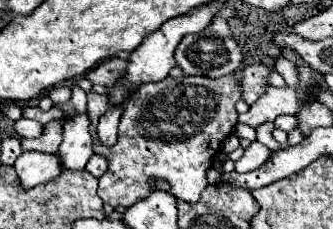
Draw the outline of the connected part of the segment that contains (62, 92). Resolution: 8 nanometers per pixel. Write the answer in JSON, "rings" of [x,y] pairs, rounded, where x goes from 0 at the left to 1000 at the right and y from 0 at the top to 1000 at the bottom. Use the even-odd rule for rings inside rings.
{"rings":[[[171,371],[171,380],[153,389],[147,424],[153,424],[159,450],[195,450],[195,441],[207,441],[207,424],[213,424],[213,389],[207,389],[201,371]]]}

